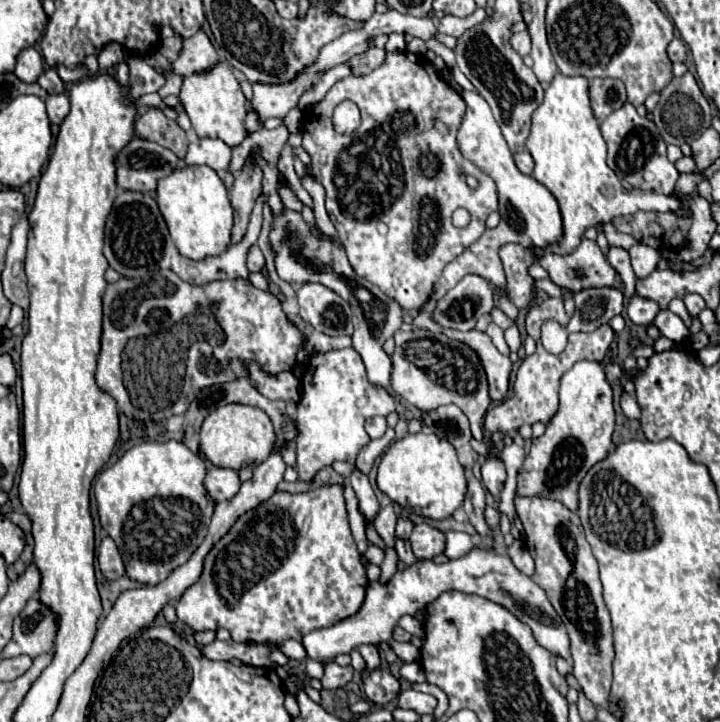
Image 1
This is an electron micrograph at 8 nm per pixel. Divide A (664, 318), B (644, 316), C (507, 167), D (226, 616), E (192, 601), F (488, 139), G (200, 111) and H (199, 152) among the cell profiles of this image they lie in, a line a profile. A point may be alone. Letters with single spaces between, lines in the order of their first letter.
A
B
C F
D E
G
H

